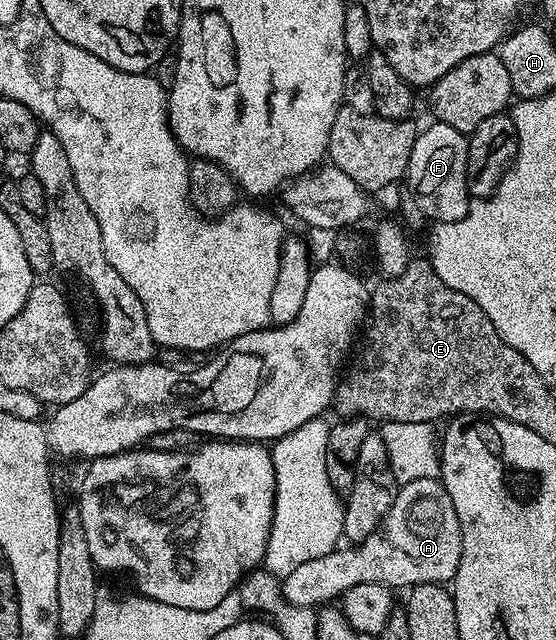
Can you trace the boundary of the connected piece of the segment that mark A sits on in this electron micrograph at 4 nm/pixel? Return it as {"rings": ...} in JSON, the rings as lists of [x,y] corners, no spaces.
{"rings":[[[423,478],[403,483],[397,489],[396,499],[392,501],[390,512],[380,523],[380,529],[366,536],[364,542],[348,548],[352,550],[344,549],[334,549],[326,556],[318,556],[318,560],[309,560],[307,564],[294,568],[290,576],[282,579],[285,600],[290,604],[320,608],[325,604],[335,603],[332,602],[335,598],[336,601],[343,599],[344,593],[354,588],[354,584],[383,582],[389,588],[397,588],[396,586],[411,588],[427,582],[451,583],[462,552],[462,536],[458,524],[458,512],[454,512],[454,500],[450,500],[443,482],[435,478]]]}

